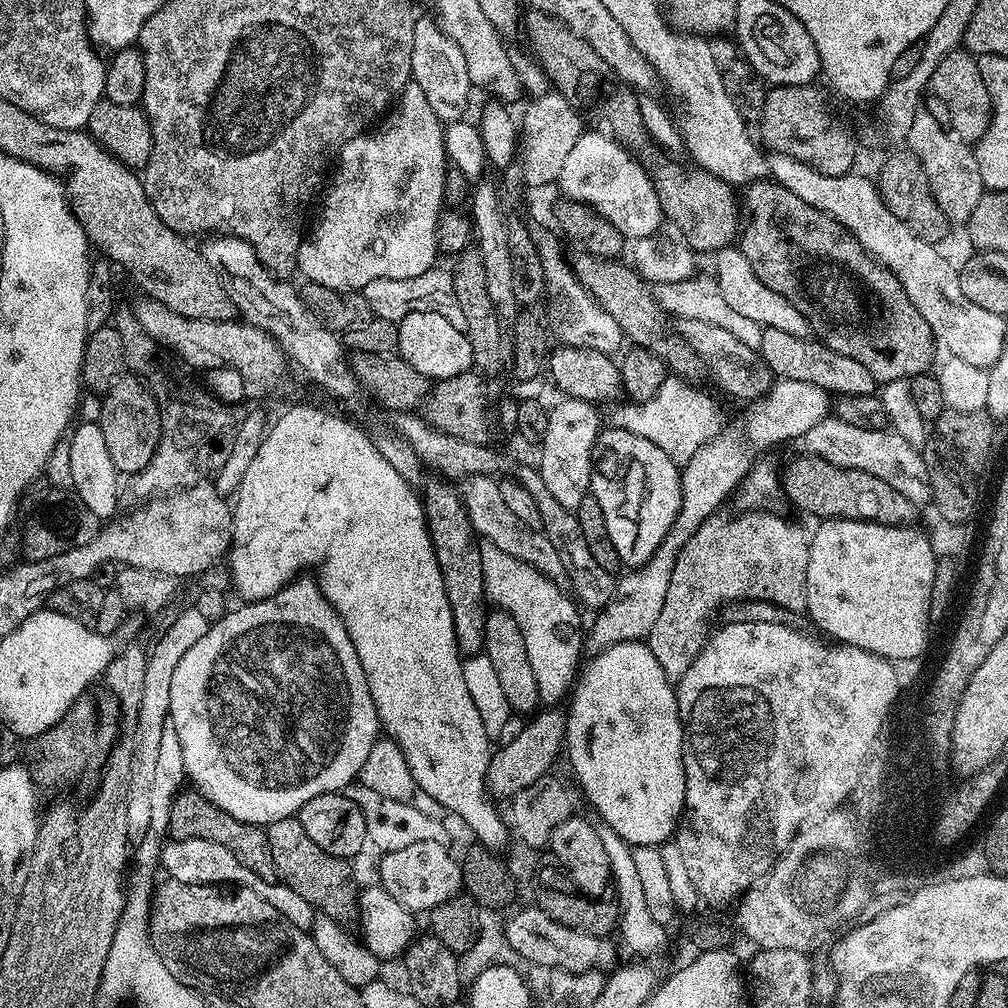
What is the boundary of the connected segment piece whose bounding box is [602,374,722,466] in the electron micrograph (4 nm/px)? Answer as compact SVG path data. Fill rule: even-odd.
M669 375L661 389L651 400L639 404L624 400L603 407L602 414L607 427L628 430L638 437L646 438L678 466L688 464L690 458L719 434L720 410L713 398L702 390L690 390L691 383L683 377Z

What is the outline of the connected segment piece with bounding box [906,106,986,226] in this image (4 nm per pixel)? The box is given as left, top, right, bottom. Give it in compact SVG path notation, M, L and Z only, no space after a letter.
M921 106L918 108L917 113L914 114L914 122L911 123L906 139L907 151L913 152L918 158L918 162L922 162L922 170L926 170L930 190L934 194L938 206L942 206L942 214L946 214L949 225L967 225L970 214L974 214L974 206L978 206L978 202L984 197L986 191L982 182L982 174L978 174L975 151L967 143L957 140L955 135L942 123L941 117L939 120L934 113L927 112L926 108Z

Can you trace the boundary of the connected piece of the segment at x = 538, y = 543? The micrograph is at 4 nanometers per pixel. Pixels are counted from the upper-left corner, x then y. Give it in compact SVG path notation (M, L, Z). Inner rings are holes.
M466 476L459 481L458 491L477 537L498 546L500 550L506 550L506 554L514 554L514 558L534 566L534 570L538 570L554 581L560 582L565 579L566 570L562 566L562 558L558 558L558 550L554 550L554 546L550 546L543 531L536 531L530 526L526 526L526 523L522 522L506 506L505 499L502 498L500 484L493 477Z

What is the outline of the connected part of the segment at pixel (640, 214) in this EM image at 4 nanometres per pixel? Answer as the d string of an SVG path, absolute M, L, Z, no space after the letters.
M581 132L574 142L558 181L559 195L566 200L589 204L605 216L629 241L646 239L657 235L660 223L665 223L655 182L649 169L644 169L628 148L604 132Z

